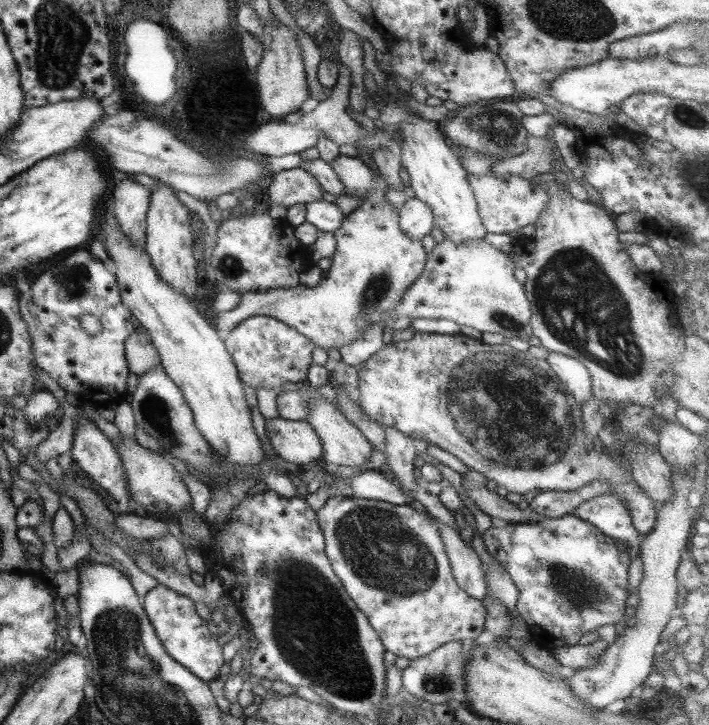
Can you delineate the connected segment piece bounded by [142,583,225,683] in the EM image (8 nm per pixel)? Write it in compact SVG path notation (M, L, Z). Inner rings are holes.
M158 583L143 596L143 610L153 626L159 643L177 664L184 666L204 683L214 680L225 669L221 655L223 640L212 635L207 622L197 613L193 601Z

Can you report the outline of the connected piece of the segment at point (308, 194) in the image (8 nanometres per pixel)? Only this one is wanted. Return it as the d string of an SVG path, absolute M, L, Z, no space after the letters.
M291 168L274 173L267 191L271 203L281 204L285 208L322 200L321 186L313 175L303 168Z

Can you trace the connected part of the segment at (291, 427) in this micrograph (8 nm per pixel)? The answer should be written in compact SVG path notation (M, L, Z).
M265 420L265 433L275 454L291 464L321 459L321 443L315 430L303 420Z

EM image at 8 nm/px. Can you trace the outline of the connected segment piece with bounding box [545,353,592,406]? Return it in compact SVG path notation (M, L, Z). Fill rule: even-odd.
M549 353L545 362L559 378L565 393L570 395L577 405L581 406L592 398L590 374L581 364L573 358L556 353Z

